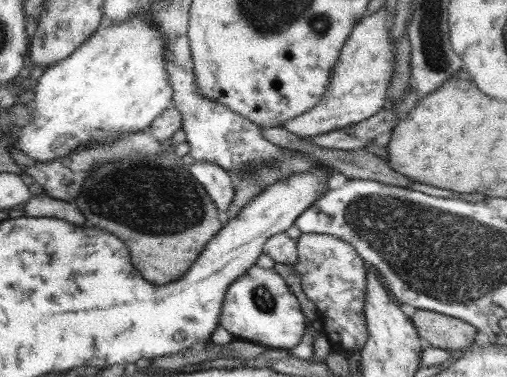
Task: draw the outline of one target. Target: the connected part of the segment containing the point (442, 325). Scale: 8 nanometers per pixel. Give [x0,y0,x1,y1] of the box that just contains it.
[409,310,477,350]

